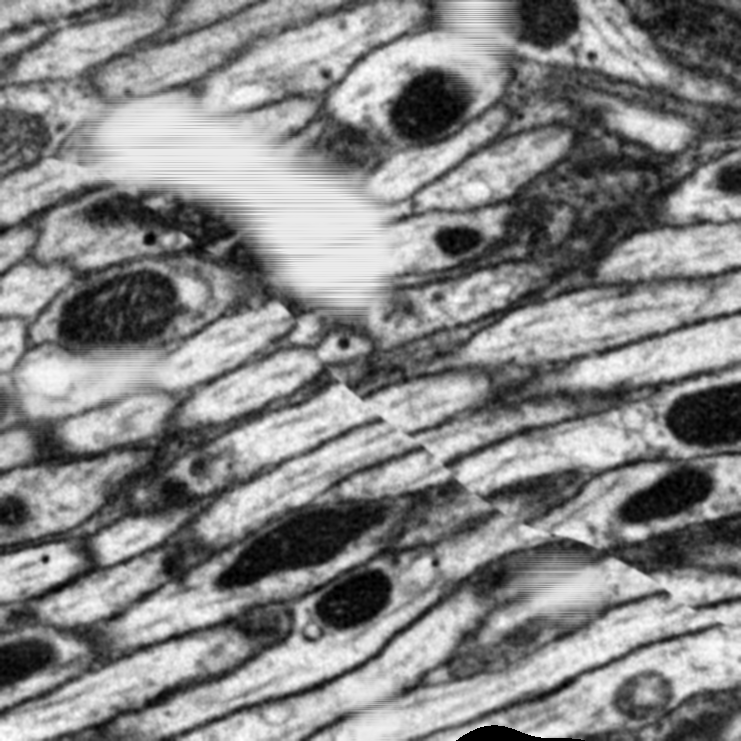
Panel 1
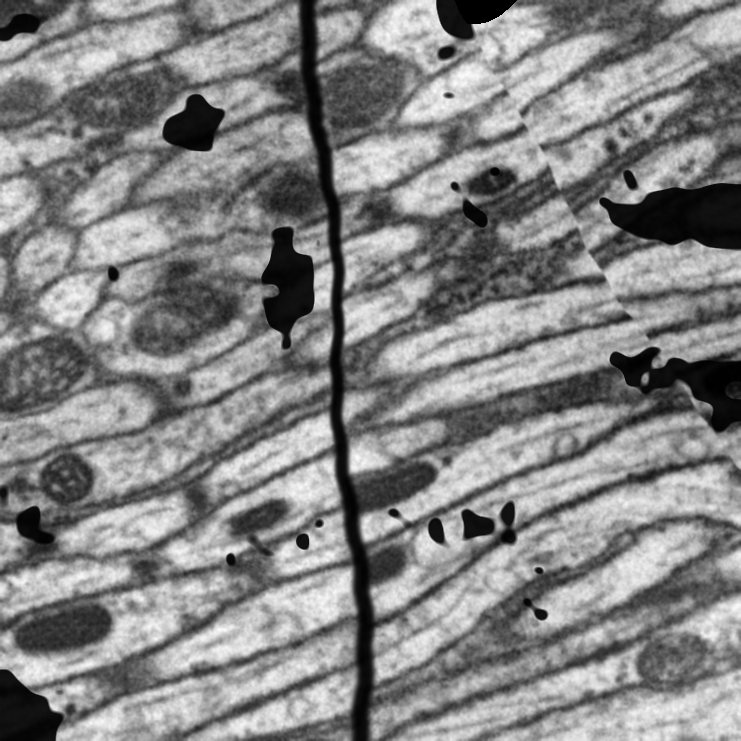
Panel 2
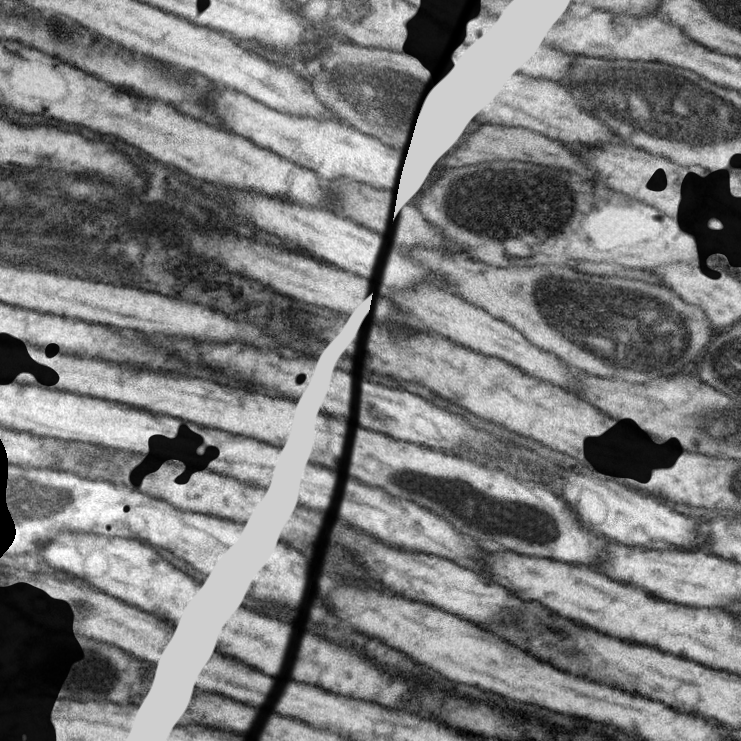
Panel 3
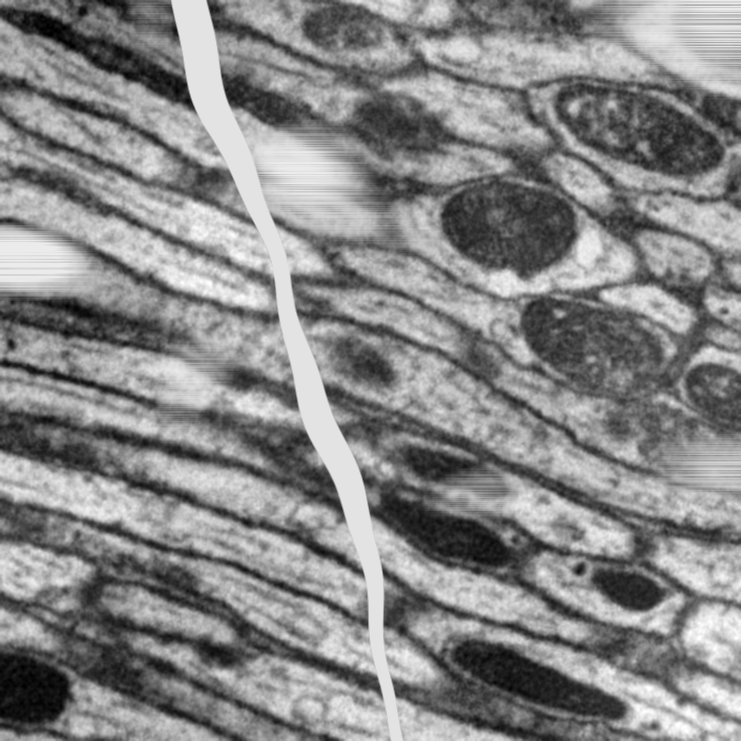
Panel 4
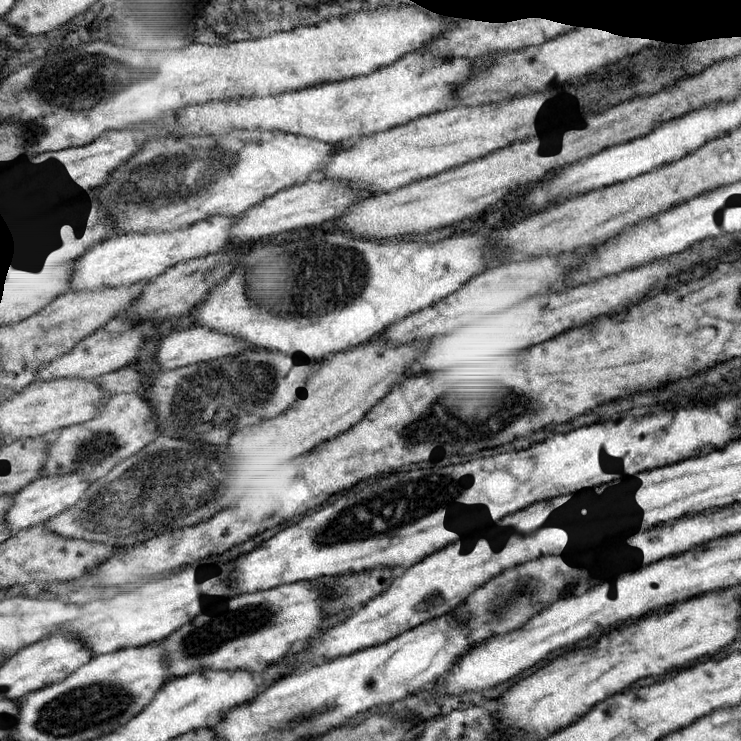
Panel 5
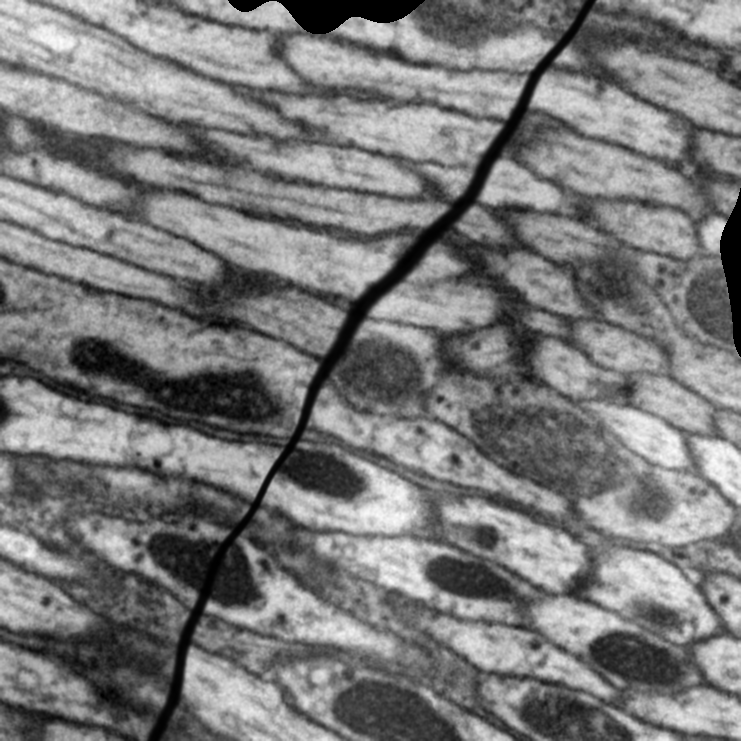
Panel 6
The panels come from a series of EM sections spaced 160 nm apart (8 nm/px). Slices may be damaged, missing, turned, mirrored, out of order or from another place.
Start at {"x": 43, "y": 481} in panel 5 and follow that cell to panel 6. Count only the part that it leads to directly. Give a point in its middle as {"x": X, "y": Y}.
{"x": 658, "y": 442}

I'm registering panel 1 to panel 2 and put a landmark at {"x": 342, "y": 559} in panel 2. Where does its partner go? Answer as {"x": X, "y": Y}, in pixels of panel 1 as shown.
{"x": 277, "y": 594}

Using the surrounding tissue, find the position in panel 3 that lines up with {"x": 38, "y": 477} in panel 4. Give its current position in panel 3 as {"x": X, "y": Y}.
{"x": 76, "y": 448}

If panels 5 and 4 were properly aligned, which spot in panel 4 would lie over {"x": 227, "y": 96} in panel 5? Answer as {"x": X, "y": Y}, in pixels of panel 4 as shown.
{"x": 575, "y": 43}

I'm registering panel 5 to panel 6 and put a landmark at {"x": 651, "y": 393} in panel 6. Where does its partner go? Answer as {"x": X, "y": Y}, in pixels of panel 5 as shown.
{"x": 75, "y": 439}

